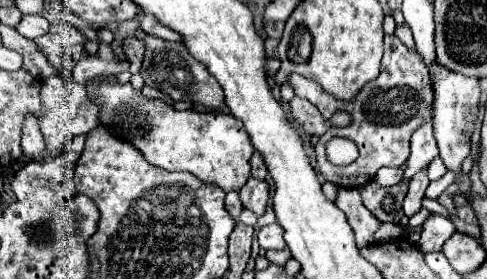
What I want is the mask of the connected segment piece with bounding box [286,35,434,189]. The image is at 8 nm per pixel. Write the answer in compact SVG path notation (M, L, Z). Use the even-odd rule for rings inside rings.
M388 35L384 39L384 57L382 57L382 69L380 75L370 81L354 101L338 101L332 95L324 93L320 85L314 81L304 79L302 75L288 75L286 79L294 93L302 99L308 99L312 105L318 107L324 119L330 119L336 111L346 111L352 115L352 123L346 127L330 127L316 145L316 161L318 161L318 173L338 185L338 187L362 187L364 183L372 181L376 171L380 167L402 167L410 155L410 137L432 113L432 87L428 79L428 69L420 57L418 51L410 51L396 35ZM332 137L346 137L352 139L358 145L358 159L346 167L336 167L326 159L324 147Z

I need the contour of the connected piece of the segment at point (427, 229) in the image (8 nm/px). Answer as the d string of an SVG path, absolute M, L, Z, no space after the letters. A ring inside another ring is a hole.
M428 215L428 219L422 223L422 233L418 239L418 247L422 253L430 253L430 251L440 251L444 241L452 237L452 233L456 231L456 227L452 225L450 219L442 217L442 215Z

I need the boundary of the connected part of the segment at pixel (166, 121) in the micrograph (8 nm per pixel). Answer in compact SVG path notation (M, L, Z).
M116 75L94 77L98 85L94 95L88 95L92 103L100 107L98 123L106 127L118 139L134 143L144 159L166 171L196 173L204 183L214 183L224 191L240 191L250 177L250 155L254 151L244 125L228 113L200 113L200 111L176 111L160 99L148 99L132 83L114 81Z

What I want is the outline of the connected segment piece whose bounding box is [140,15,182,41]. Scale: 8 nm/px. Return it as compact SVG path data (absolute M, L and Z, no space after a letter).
M144 15L142 17L142 23L140 23L140 29L148 35L154 35L154 37L160 37L160 39L166 39L166 41L182 41L180 33L164 27L158 19L152 19L152 15Z

